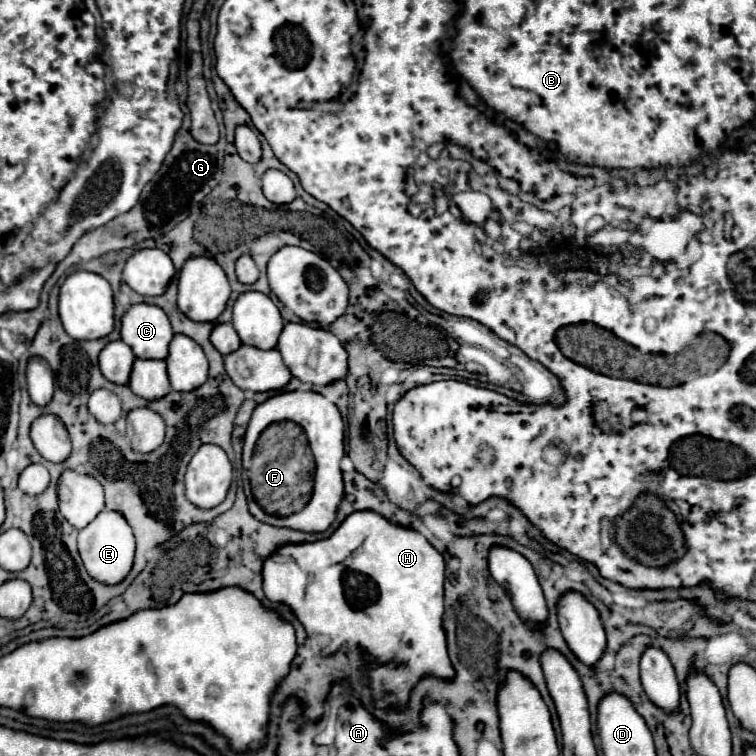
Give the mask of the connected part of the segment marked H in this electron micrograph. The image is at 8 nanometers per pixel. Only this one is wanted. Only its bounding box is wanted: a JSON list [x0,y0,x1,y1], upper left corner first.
[262,510,454,708]

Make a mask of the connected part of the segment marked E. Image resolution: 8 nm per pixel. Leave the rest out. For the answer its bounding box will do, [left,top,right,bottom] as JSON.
[78,510,134,584]

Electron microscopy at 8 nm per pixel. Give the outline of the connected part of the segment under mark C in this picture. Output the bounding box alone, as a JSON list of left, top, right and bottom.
[120,304,172,358]

